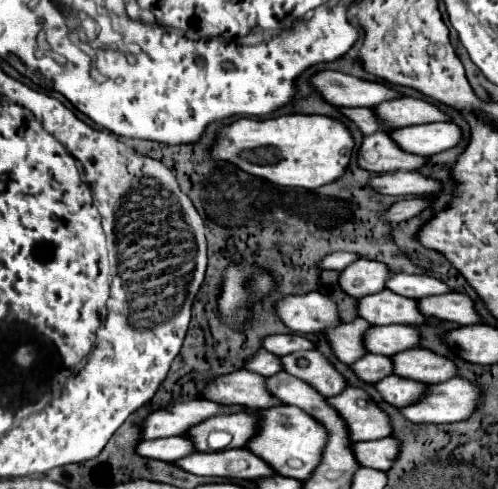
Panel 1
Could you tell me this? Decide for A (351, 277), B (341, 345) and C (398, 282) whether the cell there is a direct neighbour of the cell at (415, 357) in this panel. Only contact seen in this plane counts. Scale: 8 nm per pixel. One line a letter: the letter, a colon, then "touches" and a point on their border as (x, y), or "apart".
A: apart
B: apart
C: apart

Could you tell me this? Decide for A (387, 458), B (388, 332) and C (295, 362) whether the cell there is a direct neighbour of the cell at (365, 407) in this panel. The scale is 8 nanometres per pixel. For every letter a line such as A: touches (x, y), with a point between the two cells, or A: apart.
A: touches (371, 440)
B: apart
C: touches (338, 393)

